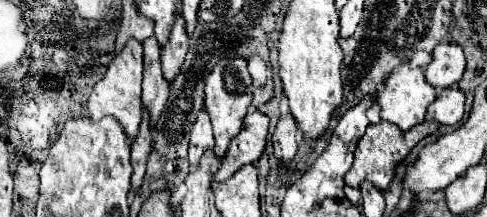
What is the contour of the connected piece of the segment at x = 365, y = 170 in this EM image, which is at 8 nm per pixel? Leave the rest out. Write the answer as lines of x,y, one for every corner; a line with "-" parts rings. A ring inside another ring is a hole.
381,121
379,125
369,125
367,127
367,133
359,139
359,145
355,149
355,161
353,161
353,167
347,171
345,175
345,183
349,187
355,187
359,189
361,181
371,181
377,189
389,189
393,177
395,177
395,169
397,165
409,155
409,151
421,141
425,139
427,135
435,133
439,129
439,125
435,125
435,121
423,121
415,127
411,127
407,133
395,129
395,125
389,125
385,121

